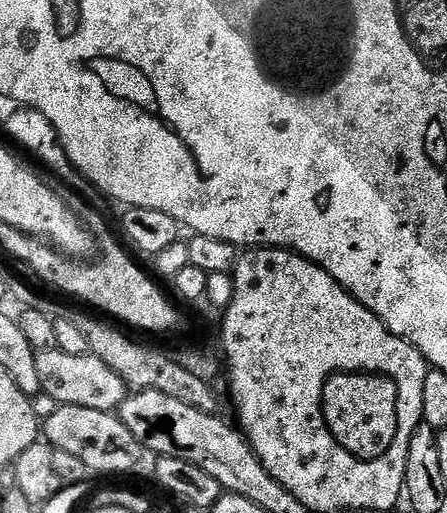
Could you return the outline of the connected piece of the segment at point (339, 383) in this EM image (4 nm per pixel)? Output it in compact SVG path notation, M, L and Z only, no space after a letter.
M343 371L328 380L323 390L323 414L333 436L351 455L369 460L387 454L399 434L399 389L391 378L380 374Z

